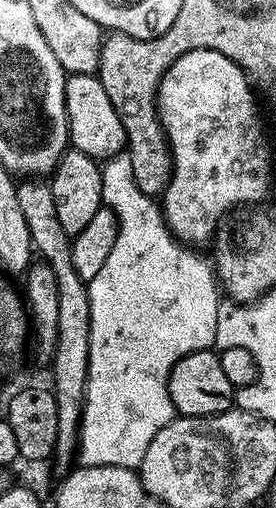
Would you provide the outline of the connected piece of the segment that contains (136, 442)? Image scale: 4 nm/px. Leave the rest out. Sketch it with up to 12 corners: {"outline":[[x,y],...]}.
{"outline":[[103,161],[83,466],[139,469],[170,370],[215,345],[213,265]]}

